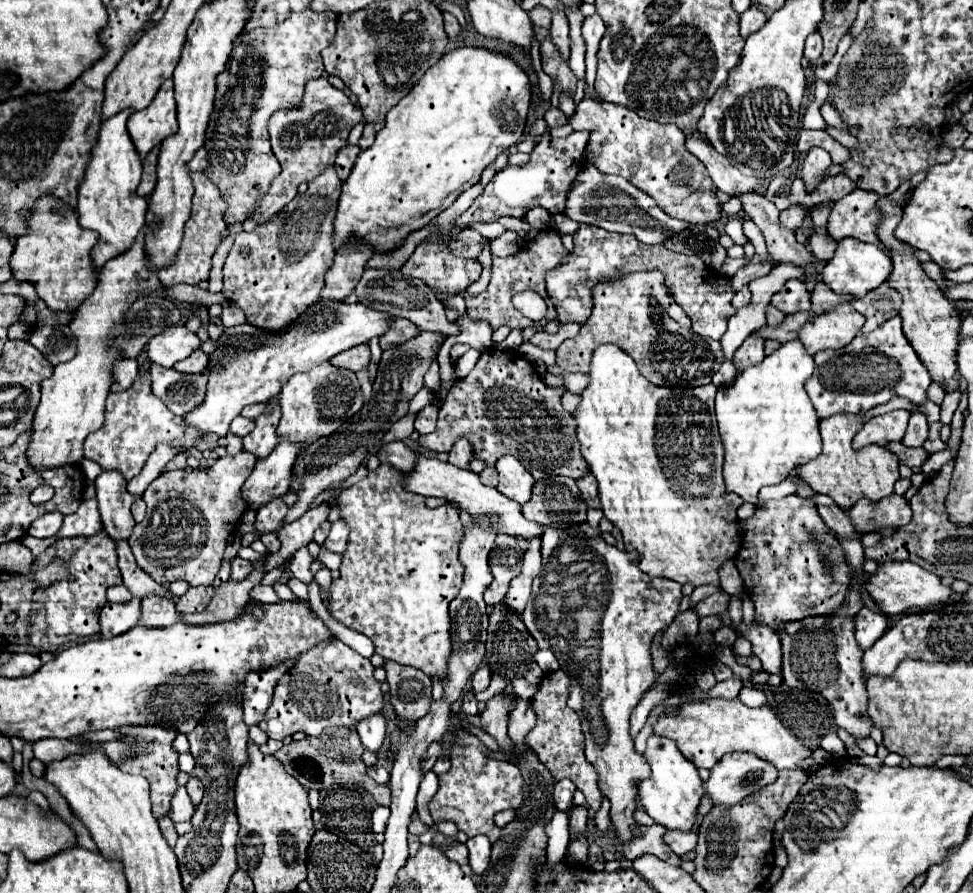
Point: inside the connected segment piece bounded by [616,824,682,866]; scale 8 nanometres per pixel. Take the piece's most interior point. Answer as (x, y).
(650, 841)

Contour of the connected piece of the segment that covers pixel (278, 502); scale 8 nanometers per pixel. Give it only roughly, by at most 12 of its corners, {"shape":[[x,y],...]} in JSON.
{"shape":[[274,498],[256,516],[256,534],[276,532],[288,506]]}

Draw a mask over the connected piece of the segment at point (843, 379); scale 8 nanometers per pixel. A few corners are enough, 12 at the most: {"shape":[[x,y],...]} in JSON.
{"shape":[[894,316],[816,352],[806,392],[820,420],[932,384]]}

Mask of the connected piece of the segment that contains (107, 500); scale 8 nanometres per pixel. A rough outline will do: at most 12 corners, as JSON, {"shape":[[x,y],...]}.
{"shape":[[120,472],[96,478],[102,528],[128,540],[134,528],[130,504],[142,496],[126,490]]}

